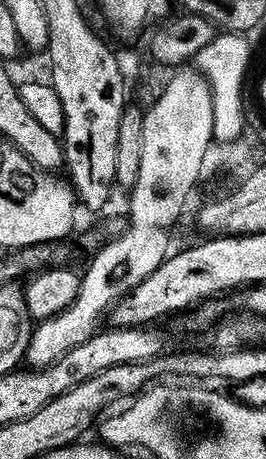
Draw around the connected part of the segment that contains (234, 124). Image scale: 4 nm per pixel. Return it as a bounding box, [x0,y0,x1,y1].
[194,31,250,142]

